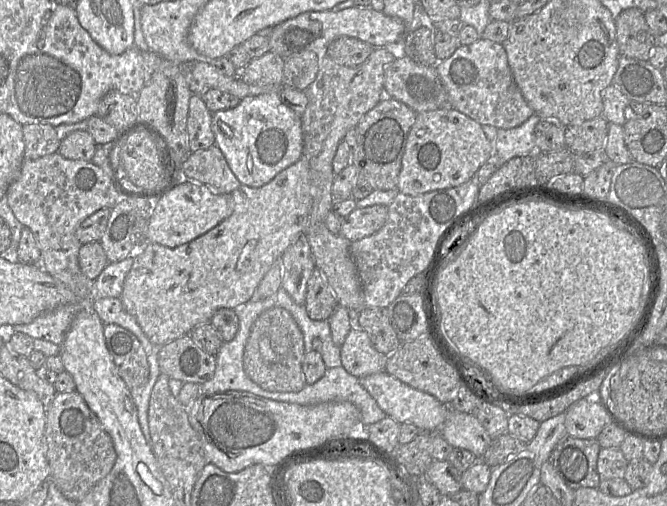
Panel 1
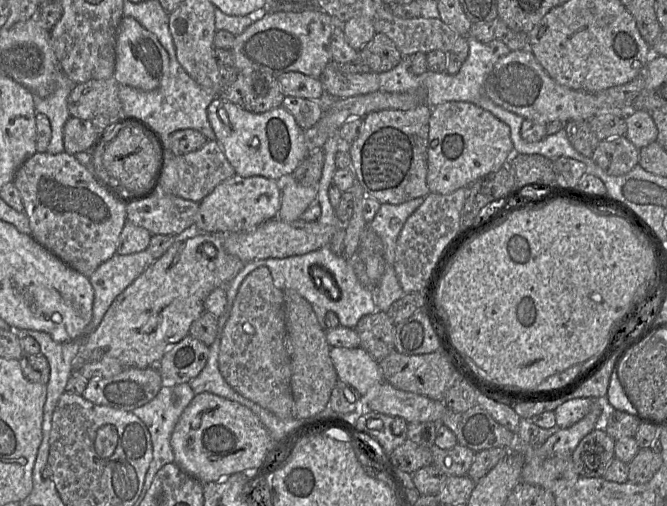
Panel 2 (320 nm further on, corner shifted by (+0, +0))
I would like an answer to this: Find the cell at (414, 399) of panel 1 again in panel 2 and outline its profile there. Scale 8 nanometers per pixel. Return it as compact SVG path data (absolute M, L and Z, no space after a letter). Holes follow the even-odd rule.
M331 347L330 357L338 379L355 388L360 395L384 381L379 362L361 347Z

